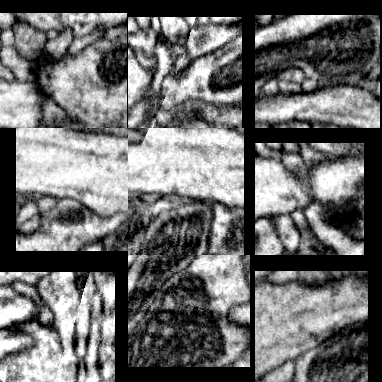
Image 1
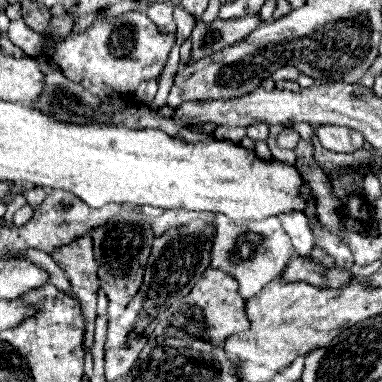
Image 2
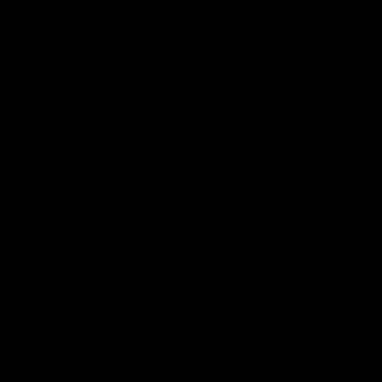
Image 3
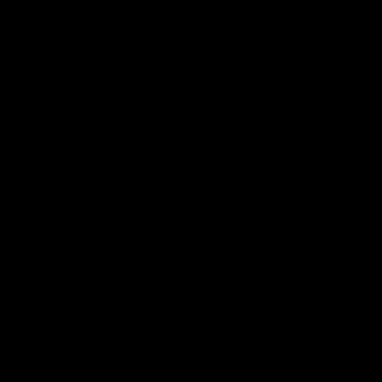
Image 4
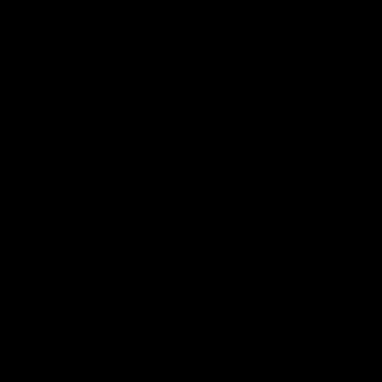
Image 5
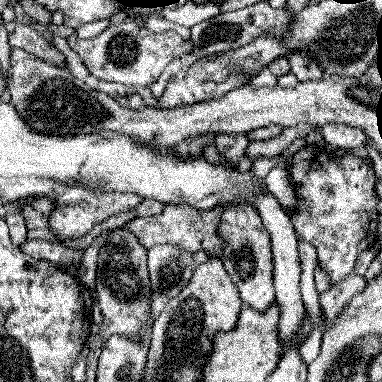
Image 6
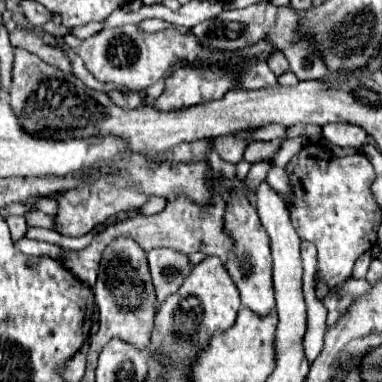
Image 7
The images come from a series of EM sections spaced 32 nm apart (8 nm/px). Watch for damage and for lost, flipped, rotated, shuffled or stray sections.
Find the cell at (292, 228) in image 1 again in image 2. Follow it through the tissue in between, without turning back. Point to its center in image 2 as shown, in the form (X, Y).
(295, 222)

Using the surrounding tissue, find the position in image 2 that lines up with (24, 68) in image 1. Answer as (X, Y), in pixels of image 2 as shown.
(31, 41)

